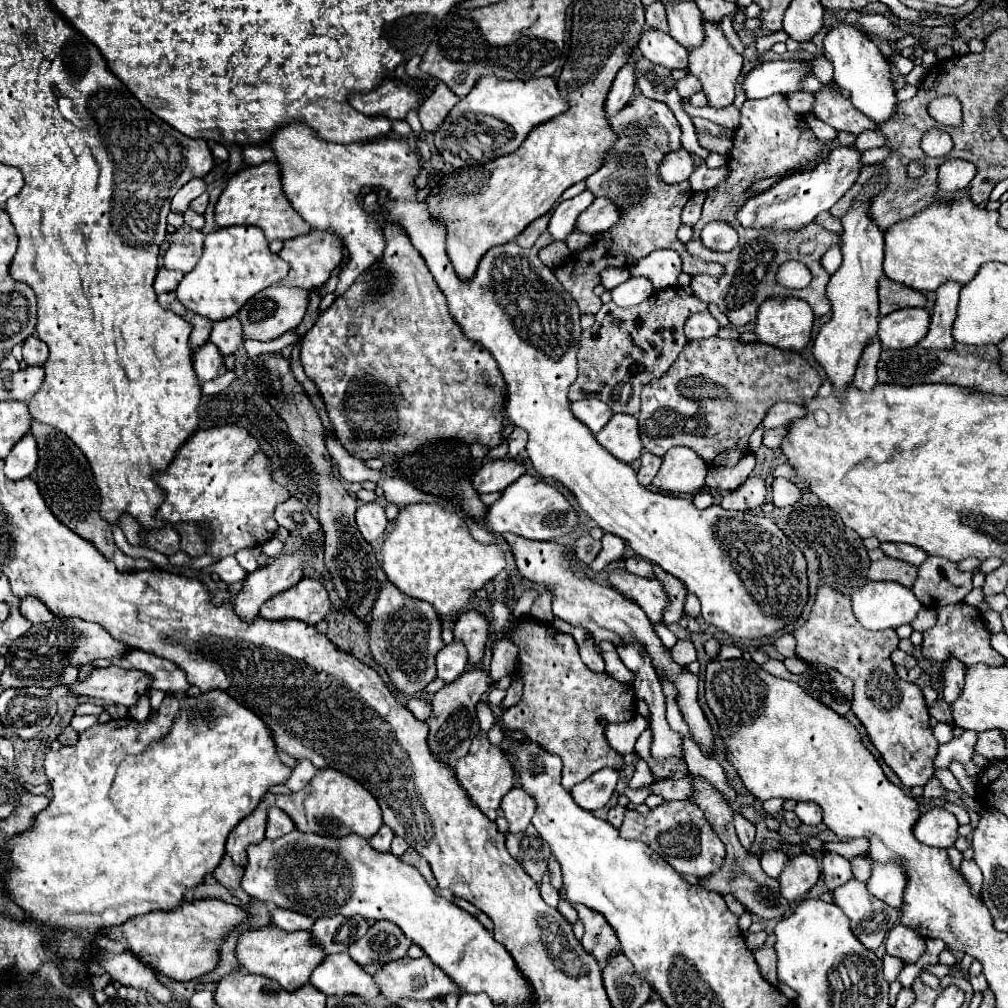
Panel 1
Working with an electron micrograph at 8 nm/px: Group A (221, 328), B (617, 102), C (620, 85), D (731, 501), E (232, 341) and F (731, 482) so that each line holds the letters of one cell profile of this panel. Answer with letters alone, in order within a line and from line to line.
A E
B C
D
F

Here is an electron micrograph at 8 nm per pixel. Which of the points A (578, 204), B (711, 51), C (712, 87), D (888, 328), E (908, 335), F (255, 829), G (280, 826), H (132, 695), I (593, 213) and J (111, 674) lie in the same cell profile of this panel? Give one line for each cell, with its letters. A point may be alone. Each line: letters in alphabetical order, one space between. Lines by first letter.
A
B C
D E
F
G
H J
I

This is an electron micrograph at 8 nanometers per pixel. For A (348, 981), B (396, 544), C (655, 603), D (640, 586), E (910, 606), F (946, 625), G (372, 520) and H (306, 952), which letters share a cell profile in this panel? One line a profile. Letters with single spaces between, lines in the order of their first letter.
A
B
C D
E
F
G
H

